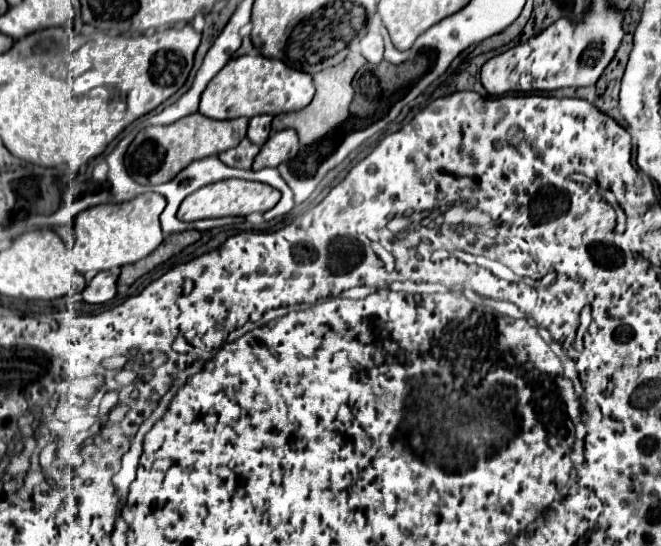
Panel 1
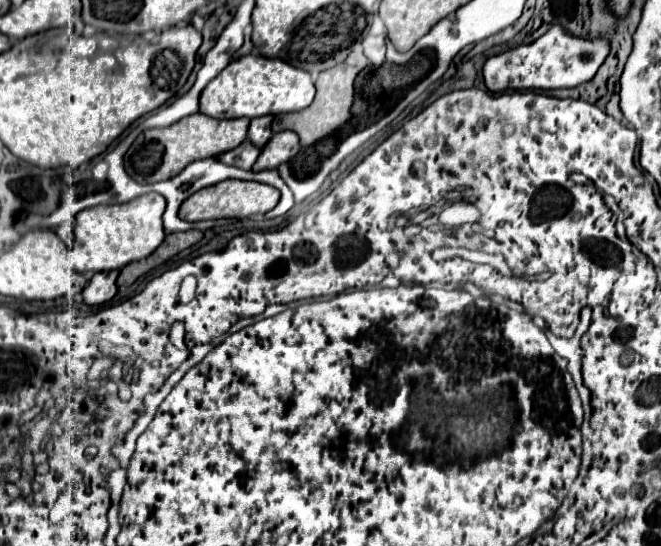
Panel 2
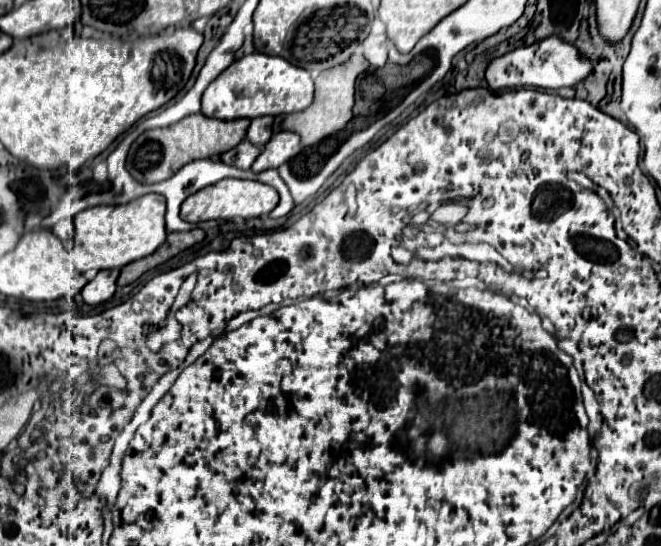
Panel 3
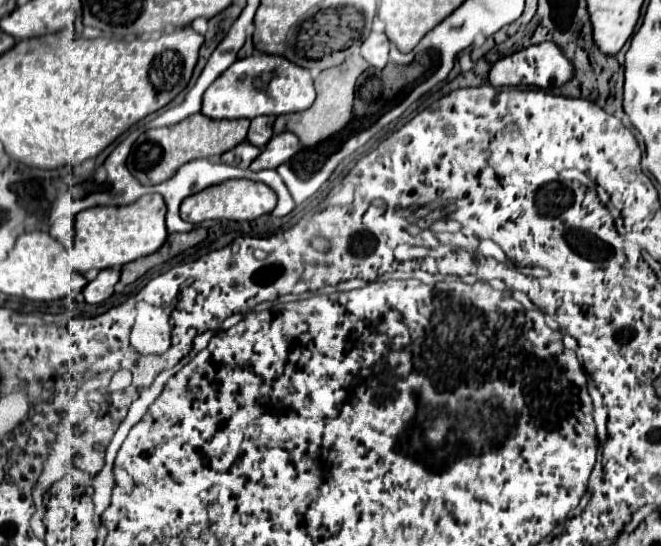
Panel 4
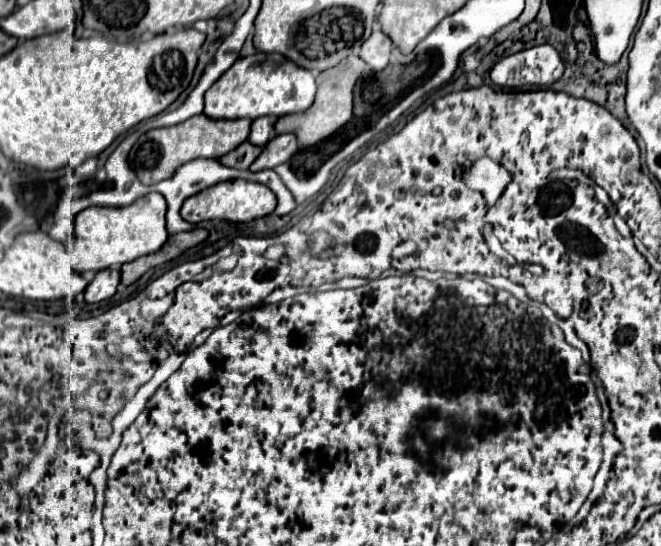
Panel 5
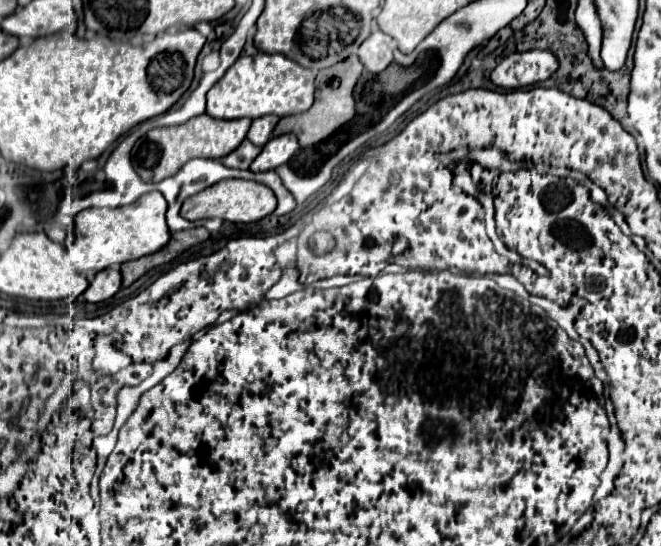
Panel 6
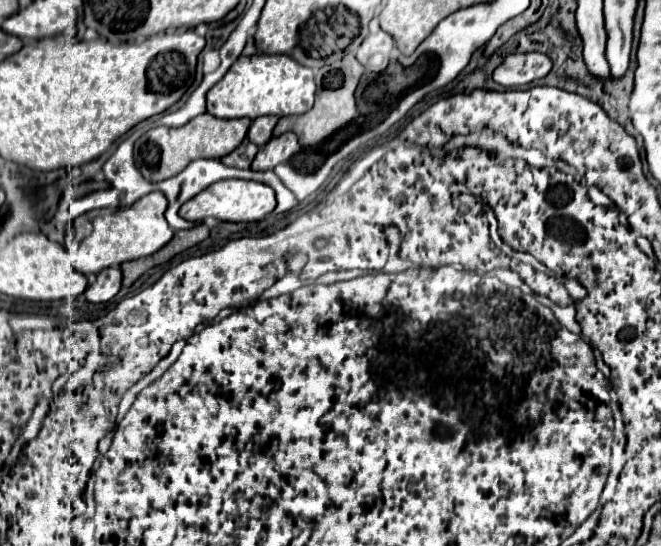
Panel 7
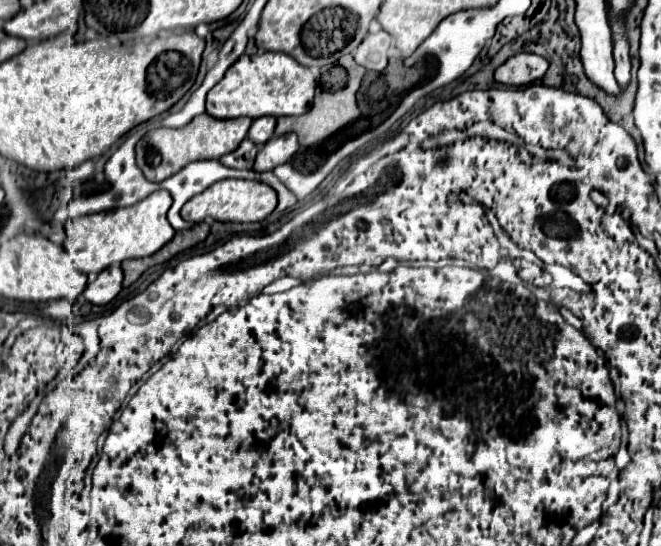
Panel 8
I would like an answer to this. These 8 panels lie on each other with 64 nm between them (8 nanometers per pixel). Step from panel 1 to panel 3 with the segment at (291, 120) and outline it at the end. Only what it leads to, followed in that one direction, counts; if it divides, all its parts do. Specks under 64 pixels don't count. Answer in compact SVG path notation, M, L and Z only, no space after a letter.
M350 58L348 62L334 66L330 70L320 72L320 76L316 78L316 98L312 102L312 106L308 106L306 110L298 112L298 114L288 114L288 116L278 116L274 120L274 132L280 130L290 130L296 132L302 140L302 146L312 146L316 142L320 142L322 138L336 134L338 130L342 130L348 120L352 118L352 106L354 106L354 82L356 76L362 72L362 64L354 58Z

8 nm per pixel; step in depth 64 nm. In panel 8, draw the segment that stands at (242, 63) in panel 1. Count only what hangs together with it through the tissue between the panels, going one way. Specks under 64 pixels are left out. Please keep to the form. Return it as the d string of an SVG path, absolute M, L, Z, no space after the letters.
M264 52L254 56L242 56L226 78L210 90L206 96L206 112L214 118L260 118L260 116L300 116L312 106L316 90L316 78L310 68L298 64L292 56L282 52Z

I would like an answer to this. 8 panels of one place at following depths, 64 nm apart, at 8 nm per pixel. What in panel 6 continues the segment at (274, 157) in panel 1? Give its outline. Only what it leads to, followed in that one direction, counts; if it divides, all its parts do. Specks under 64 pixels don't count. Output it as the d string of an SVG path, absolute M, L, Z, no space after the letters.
M282 134L272 138L270 142L266 142L266 146L262 148L262 152L258 154L258 158L250 164L252 172L266 172L266 170L274 170L276 166L282 166L284 162L288 162L294 152L298 150L298 140L294 134Z

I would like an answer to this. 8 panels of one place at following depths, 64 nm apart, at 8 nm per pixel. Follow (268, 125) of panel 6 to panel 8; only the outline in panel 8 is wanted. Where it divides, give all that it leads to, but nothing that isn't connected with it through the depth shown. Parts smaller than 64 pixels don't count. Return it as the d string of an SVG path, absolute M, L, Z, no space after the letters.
M276 118L254 120L248 130L248 140L252 140L254 144L264 144L274 134L274 126L276 126Z

